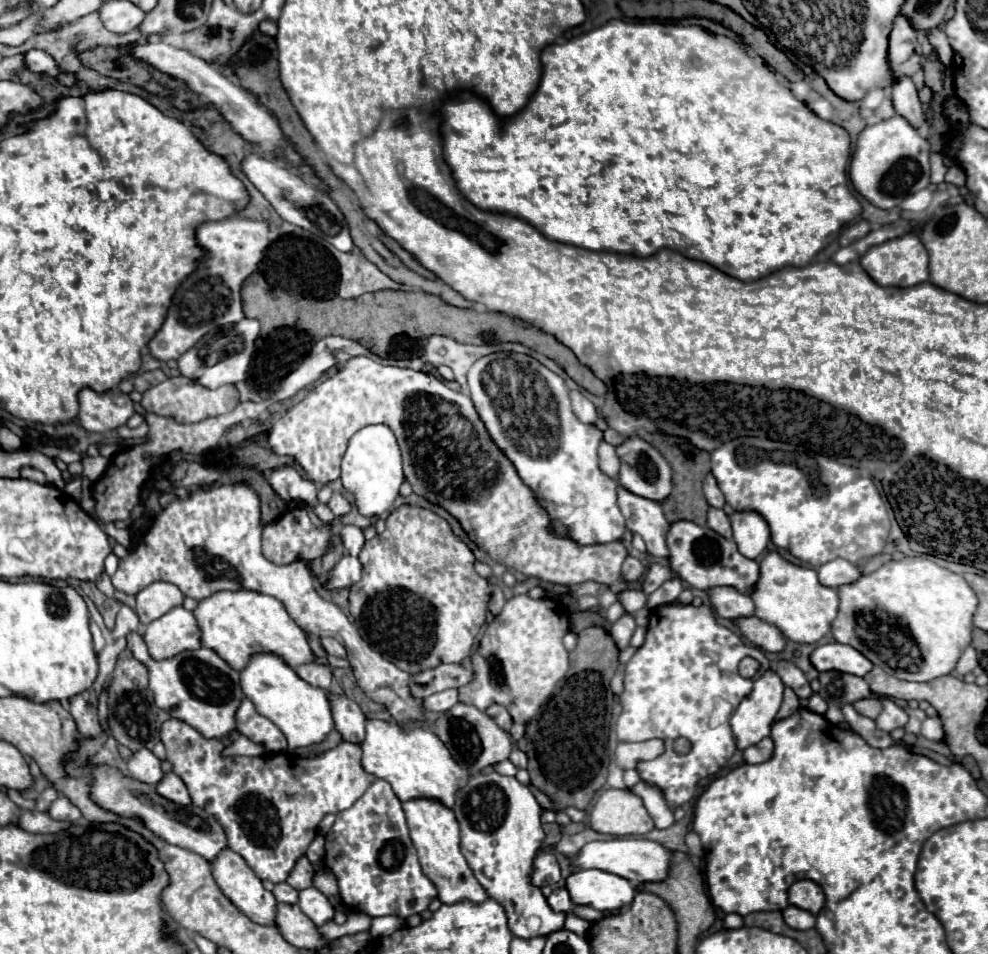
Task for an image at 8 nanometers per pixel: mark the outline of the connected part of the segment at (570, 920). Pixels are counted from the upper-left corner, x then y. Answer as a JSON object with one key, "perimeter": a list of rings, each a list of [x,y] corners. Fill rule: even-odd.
{"perimeter":[[[569,912],[569,914],[567,914],[567,920],[565,920],[565,928],[567,928],[567,930],[571,930],[571,932],[575,932],[575,934],[587,936],[589,922],[587,922],[587,920],[583,920],[583,918],[579,918],[579,916],[575,916],[573,912]]]}

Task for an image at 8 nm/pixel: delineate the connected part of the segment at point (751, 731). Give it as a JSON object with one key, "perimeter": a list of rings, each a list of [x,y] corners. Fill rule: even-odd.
{"perimeter":[[[767,670],[753,682],[751,694],[743,698],[743,702],[731,716],[729,724],[739,750],[745,750],[747,746],[753,746],[761,742],[761,738],[769,736],[771,722],[777,716],[781,700],[783,682],[773,670]]]}

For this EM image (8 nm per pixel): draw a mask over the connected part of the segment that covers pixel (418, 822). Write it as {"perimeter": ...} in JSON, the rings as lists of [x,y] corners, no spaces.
{"perimeter":[[[413,798],[413,800],[403,802],[403,812],[407,818],[413,846],[419,854],[423,874],[437,886],[439,900],[443,904],[461,902],[465,898],[469,898],[471,902],[483,902],[487,894],[485,890],[481,890],[481,884],[473,878],[473,872],[469,870],[465,856],[461,854],[459,826],[457,826],[453,810],[435,798]]]}

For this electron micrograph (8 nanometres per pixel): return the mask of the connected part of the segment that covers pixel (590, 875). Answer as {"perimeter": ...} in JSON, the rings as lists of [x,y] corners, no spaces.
{"perimeter":[[[579,870],[567,878],[573,904],[593,906],[595,910],[619,910],[631,906],[637,890],[621,876],[603,870]]]}

